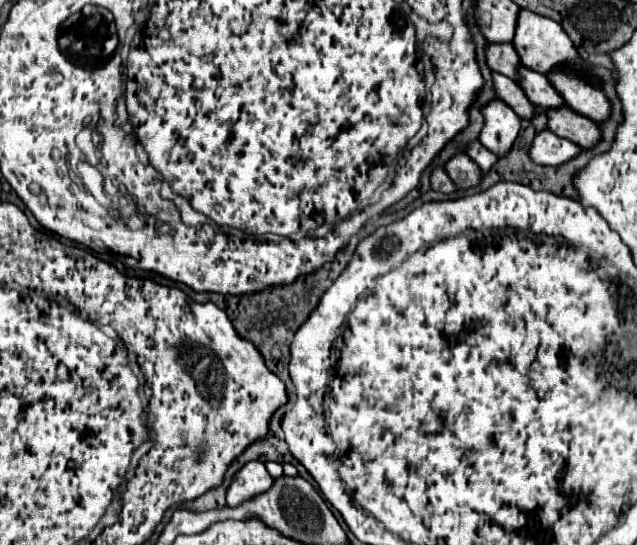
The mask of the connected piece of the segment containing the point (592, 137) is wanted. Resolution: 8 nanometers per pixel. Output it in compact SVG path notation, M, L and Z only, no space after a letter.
M568 106L548 112L548 128L556 136L568 138L584 150L594 148L600 142L600 134L602 134L600 126L594 120L576 114Z

